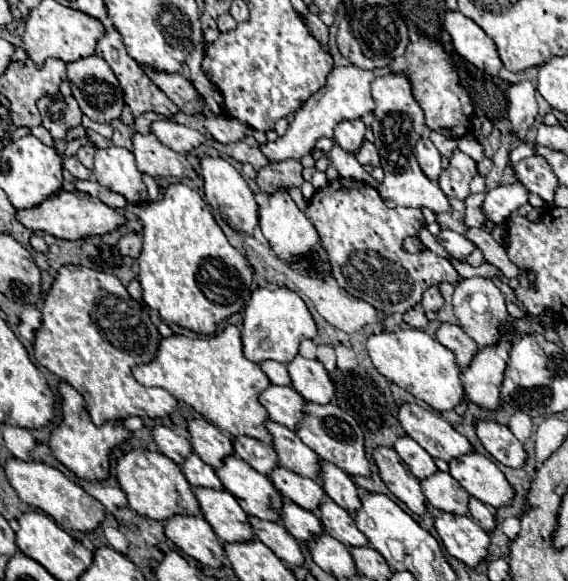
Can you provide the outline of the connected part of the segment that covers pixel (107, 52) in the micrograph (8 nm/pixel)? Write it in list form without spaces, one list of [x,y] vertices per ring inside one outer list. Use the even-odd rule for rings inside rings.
[[[108,29],[106,35],[98,41],[96,45],[96,55],[102,57],[114,71],[114,75],[118,77],[120,85],[122,85],[122,91],[124,91],[124,111],[122,111],[122,117],[120,121],[126,123],[126,125],[134,125],[134,119],[140,117],[142,113],[146,111],[154,111],[154,113],[162,113],[162,115],[176,115],[178,113],[178,107],[166,97],[166,93],[162,93],[152,81],[150,77],[146,77],[146,73],[142,69],[138,69],[140,65],[126,53],[126,47],[124,47],[124,41],[122,41],[122,35],[116,31],[116,29]]]

